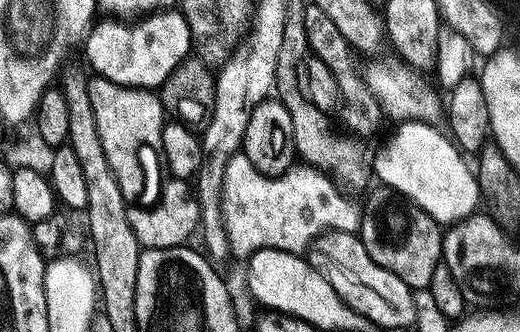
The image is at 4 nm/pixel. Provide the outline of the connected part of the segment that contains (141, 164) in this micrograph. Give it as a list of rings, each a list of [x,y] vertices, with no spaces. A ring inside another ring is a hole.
[[[100,77],[89,80],[91,109],[95,109],[95,129],[99,129],[99,141],[103,141],[103,153],[107,153],[107,165],[119,181],[119,189],[126,203],[138,207],[151,207],[161,195],[163,186],[163,156],[161,130],[167,122],[167,112],[161,105],[160,94],[143,87],[124,87],[115,81]]]

